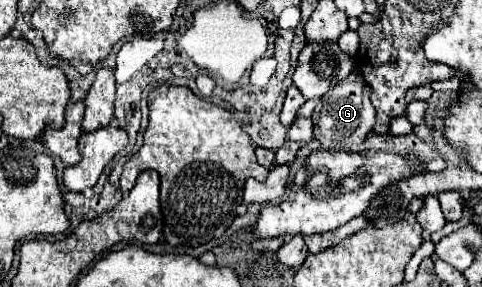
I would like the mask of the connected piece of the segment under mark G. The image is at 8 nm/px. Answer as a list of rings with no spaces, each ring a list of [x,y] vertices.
[[[353,71],[347,79],[337,83],[327,95],[323,95],[323,105],[317,105],[313,111],[313,123],[315,123],[315,139],[321,141],[325,149],[353,149],[357,143],[361,143],[369,129],[373,129],[375,123],[375,107],[371,105],[371,87],[363,79],[359,71]]]

